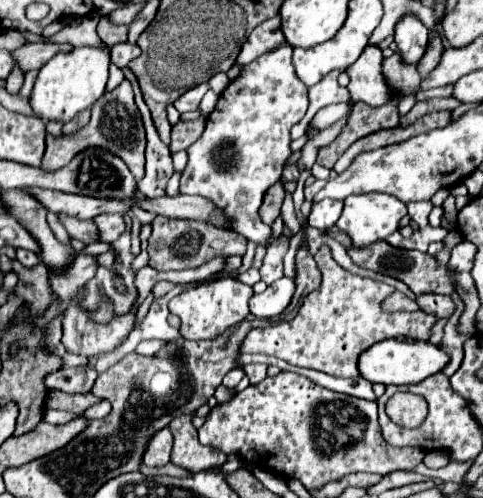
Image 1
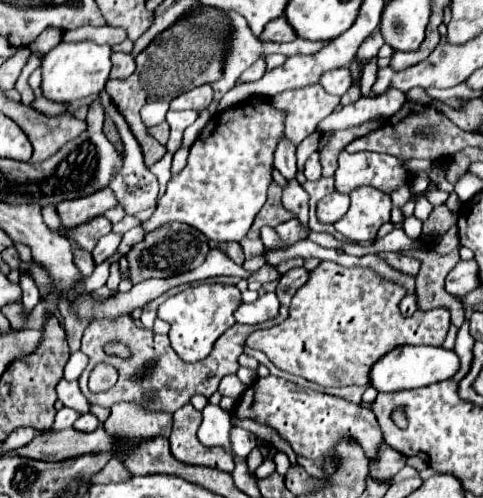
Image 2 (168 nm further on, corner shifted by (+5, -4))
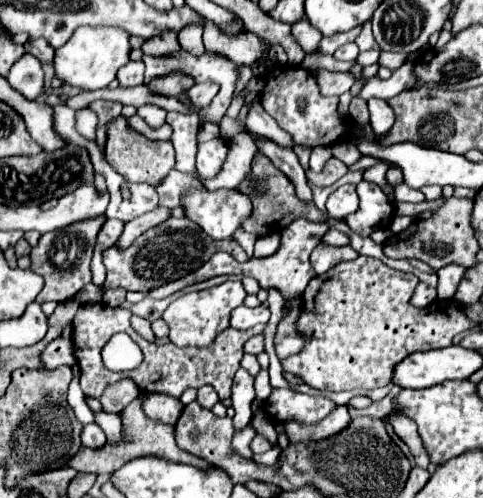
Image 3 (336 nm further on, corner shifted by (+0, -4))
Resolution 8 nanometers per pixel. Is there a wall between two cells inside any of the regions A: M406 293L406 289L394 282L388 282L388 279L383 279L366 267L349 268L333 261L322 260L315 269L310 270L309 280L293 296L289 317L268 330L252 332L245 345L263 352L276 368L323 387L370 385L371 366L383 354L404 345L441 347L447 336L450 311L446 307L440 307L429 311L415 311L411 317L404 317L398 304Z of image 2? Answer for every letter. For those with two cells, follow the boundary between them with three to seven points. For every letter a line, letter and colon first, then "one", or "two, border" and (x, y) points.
A: one

